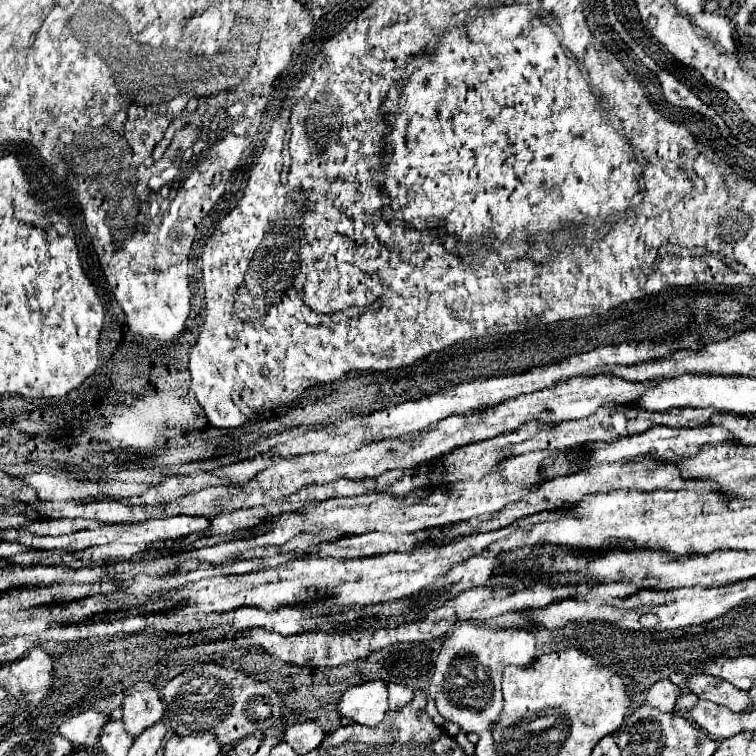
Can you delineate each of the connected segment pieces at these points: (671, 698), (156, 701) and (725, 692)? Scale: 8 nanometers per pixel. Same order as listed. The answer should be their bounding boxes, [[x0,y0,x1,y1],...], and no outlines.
[[647,680,681,712],[123,682,163,738],[689,674,753,712]]

